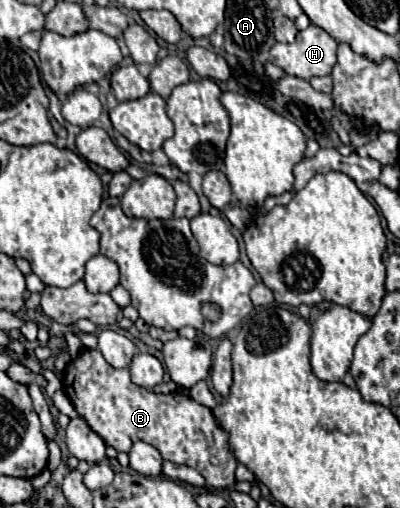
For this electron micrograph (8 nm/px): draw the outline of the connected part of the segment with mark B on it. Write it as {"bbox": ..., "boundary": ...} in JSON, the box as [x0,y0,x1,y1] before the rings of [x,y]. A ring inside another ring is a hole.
{"bbox":[63,348,237,488],"boundary":[[[85,348],[65,368],[63,392],[87,420],[87,424],[115,450],[129,452],[131,444],[143,440],[155,446],[173,464],[185,464],[201,472],[213,488],[235,484],[237,460],[229,450],[229,434],[217,424],[213,412],[185,394],[155,394],[131,382],[127,368],[111,368],[97,348]]]}

